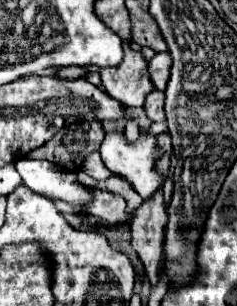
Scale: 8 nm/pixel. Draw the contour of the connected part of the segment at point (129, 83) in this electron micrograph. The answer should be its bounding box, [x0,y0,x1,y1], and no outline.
[100,41,154,107]

